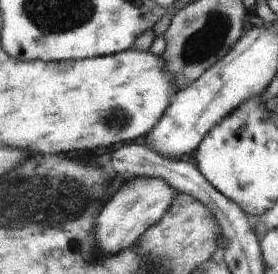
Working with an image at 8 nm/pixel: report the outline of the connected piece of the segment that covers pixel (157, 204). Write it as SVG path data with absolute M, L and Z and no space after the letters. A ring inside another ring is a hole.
M134 177L115 191L95 218L95 240L99 256L113 256L138 244L139 238L165 215L177 190L161 178Z

